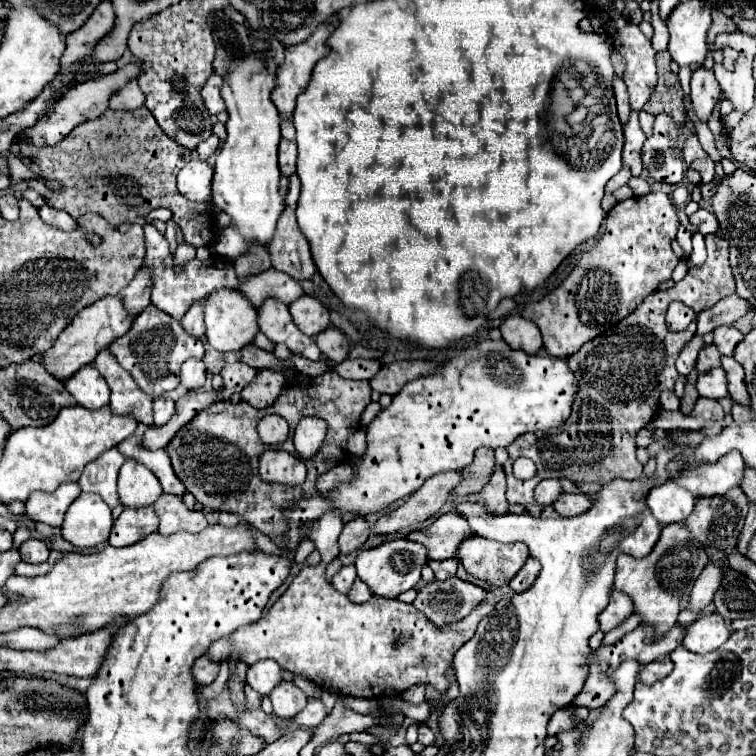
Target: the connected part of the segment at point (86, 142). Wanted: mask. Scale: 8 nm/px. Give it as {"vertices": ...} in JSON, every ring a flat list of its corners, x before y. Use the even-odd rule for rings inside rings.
{"vertices":[[145,106,131,112,107,108,97,120,75,126,71,134,53,146,35,146,25,136,17,144,19,152,39,166,39,176,45,182,63,184,61,190,47,188,47,194,43,194,45,202,69,212,73,218,97,212,113,228,119,228,163,206,171,210,172,219,185,234,185,242,199,248,211,244,209,238,215,240,217,224,209,214,209,203,185,200,175,186,177,172,191,160,191,150,173,142]]}

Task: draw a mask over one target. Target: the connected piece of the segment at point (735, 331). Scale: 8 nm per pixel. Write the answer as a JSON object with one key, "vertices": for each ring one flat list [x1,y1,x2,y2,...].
{"vertices":[[719,326,719,328,715,328,715,338,713,340,715,340,721,354,731,356,735,346,743,340,743,332,735,326]]}

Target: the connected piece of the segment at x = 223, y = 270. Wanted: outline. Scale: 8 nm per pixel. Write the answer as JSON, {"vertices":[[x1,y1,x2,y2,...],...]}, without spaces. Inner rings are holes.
{"vertices":[[147,224,145,226,145,242,147,242,147,256,145,256,145,266,153,268,153,292,151,292,151,304,157,306,159,310,167,312,169,316,173,316,175,320,181,320,183,314,203,296,207,296,209,292,215,292,217,288,237,288,237,274,233,264,229,264,229,260,221,260,221,258,209,258,209,260,199,260,193,258,189,262,185,262,185,266,181,268,181,272,173,272,173,254,169,252,169,244,165,240,165,236,153,226]]}

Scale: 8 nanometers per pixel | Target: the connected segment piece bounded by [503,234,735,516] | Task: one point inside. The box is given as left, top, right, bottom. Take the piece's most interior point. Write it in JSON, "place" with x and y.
{"place":[620,375]}

